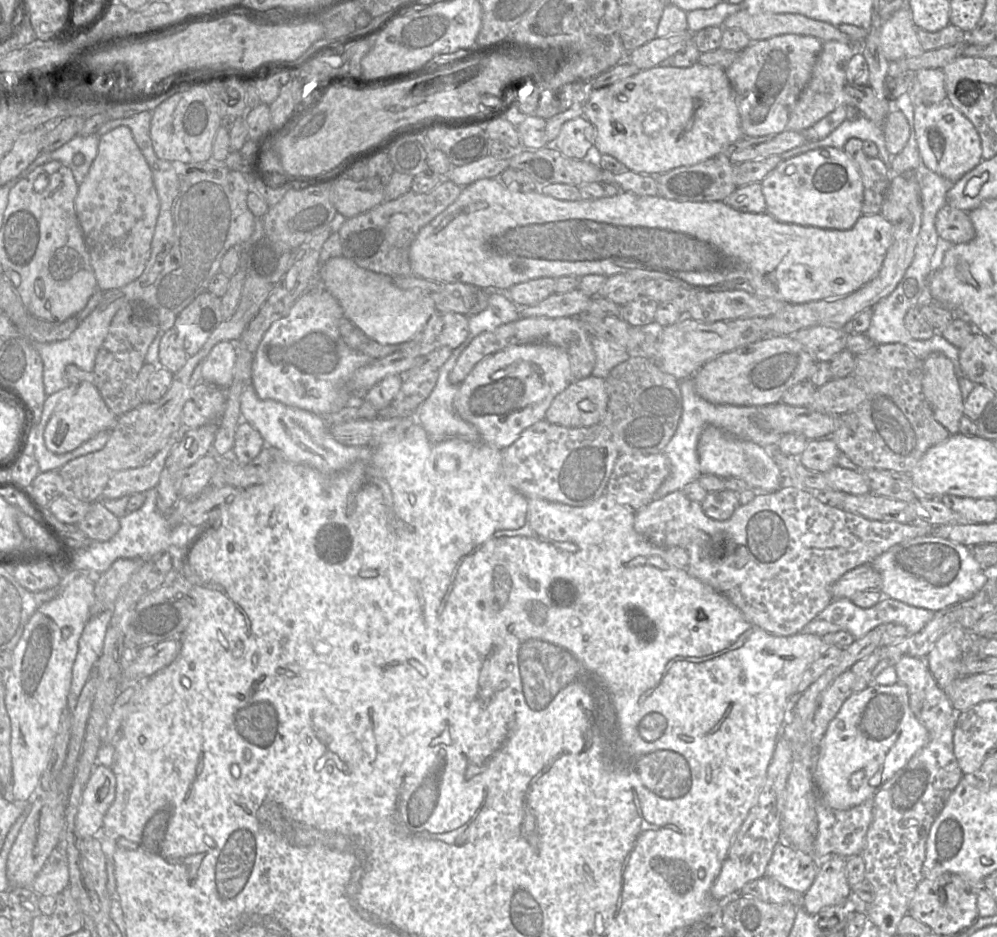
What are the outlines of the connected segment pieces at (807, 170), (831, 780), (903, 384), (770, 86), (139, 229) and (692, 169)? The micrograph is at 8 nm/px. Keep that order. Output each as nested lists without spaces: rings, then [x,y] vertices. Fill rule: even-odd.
[[[824,147],[782,160],[760,183],[766,213],[782,223],[849,230],[862,215],[861,175],[843,149]]]
[[[900,682],[890,686],[871,684],[846,699],[836,716],[830,721],[821,741],[813,770],[817,791],[823,801],[835,810],[847,810],[860,805],[873,799],[881,786],[902,769],[928,740],[927,729],[910,708],[909,693],[905,685]],[[859,770],[864,772],[863,782],[854,789],[850,785],[850,776]]]
[[[877,344],[855,355],[855,368],[852,375],[864,381],[866,398],[854,410],[837,416],[836,428],[830,438],[839,450],[861,469],[908,473],[929,448],[943,442],[951,435],[935,419],[923,393],[923,361],[906,345]]]
[[[784,34],[766,40],[752,42],[740,57],[725,69],[733,88],[738,106],[741,130],[744,137],[761,137],[779,134],[786,130],[791,111],[809,82],[813,67],[822,50],[823,41],[813,36]]]
[[[119,126],[100,137],[98,153],[75,199],[76,214],[84,235],[97,287],[105,292],[138,279],[151,254],[151,243],[160,212],[160,200],[151,169],[134,140],[130,128]]]
[[[723,156],[710,158],[691,166],[681,166],[656,176],[658,196],[676,201],[724,201],[737,186],[733,180],[734,165]]]

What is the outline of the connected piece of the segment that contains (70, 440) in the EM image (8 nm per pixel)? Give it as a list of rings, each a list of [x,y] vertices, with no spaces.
[[[83,382],[74,386],[73,395],[54,410],[44,430],[45,445],[55,454],[68,453],[99,432],[112,430],[119,417],[110,411],[94,384]]]

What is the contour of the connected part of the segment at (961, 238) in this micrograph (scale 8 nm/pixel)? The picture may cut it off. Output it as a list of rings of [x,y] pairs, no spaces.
[[[949,204],[938,211],[935,227],[938,237],[950,243],[968,243],[976,234],[968,213]]]

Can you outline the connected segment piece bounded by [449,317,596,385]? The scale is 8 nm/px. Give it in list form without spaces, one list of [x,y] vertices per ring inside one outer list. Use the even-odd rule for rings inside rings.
[[[579,317],[563,318],[520,318],[514,322],[499,326],[496,329],[477,335],[458,357],[449,374],[452,384],[460,385],[471,370],[486,356],[502,351],[508,347],[532,343],[545,343],[563,349],[569,357],[571,381],[587,378],[592,374],[596,356],[591,343],[591,335],[581,323]]]

